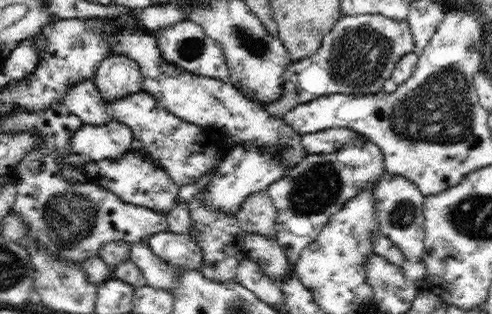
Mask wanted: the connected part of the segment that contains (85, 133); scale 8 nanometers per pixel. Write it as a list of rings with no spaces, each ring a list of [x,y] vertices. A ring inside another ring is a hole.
[[[112,120],[103,125],[83,124],[68,139],[73,155],[82,159],[117,159],[130,151],[135,137],[127,124]]]

